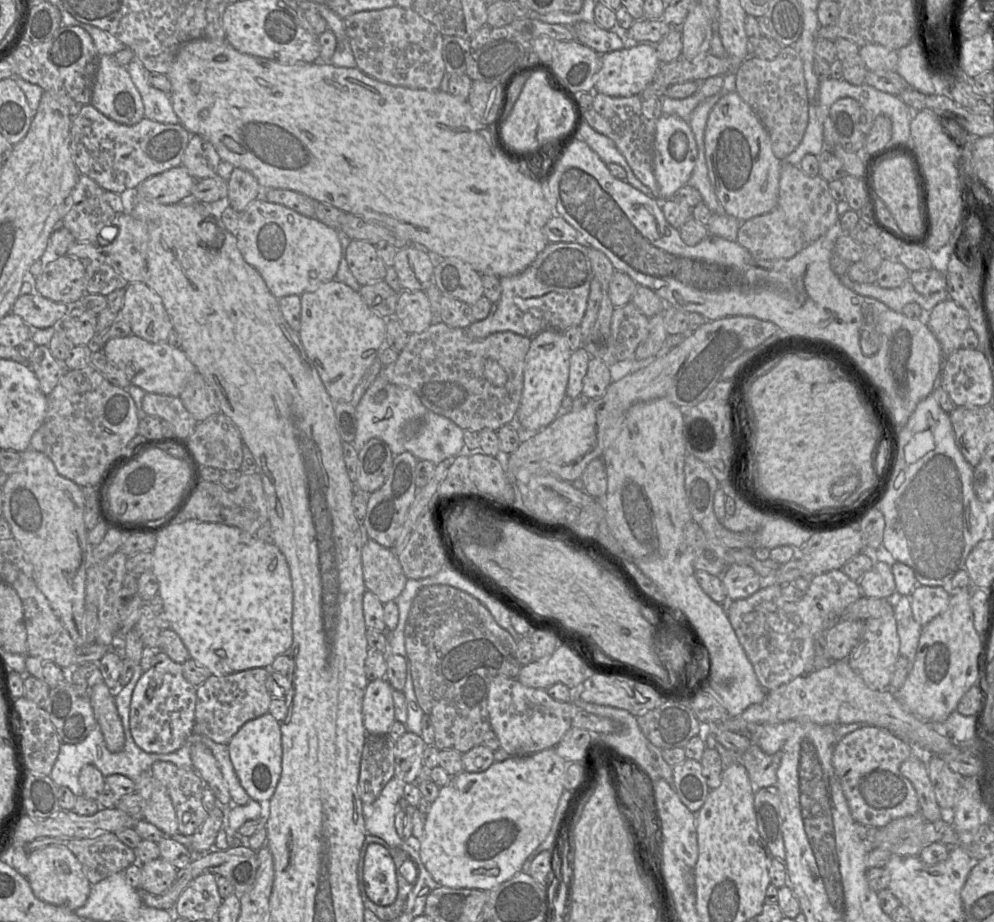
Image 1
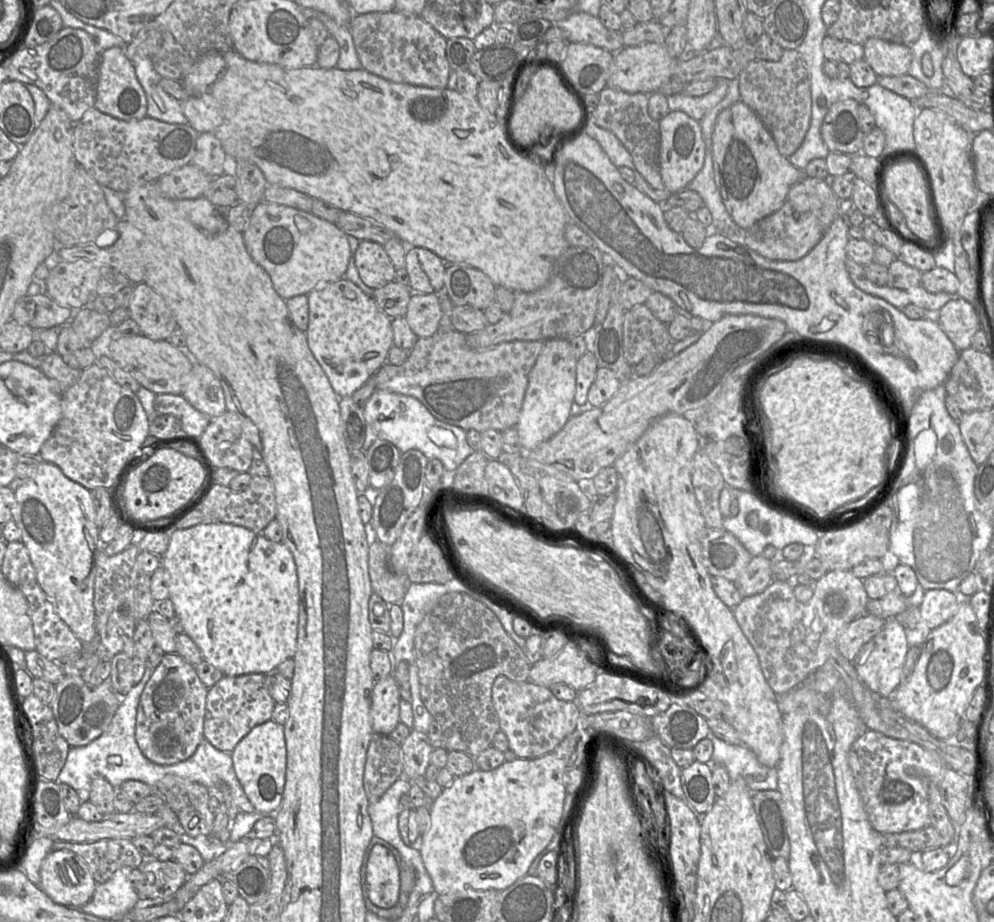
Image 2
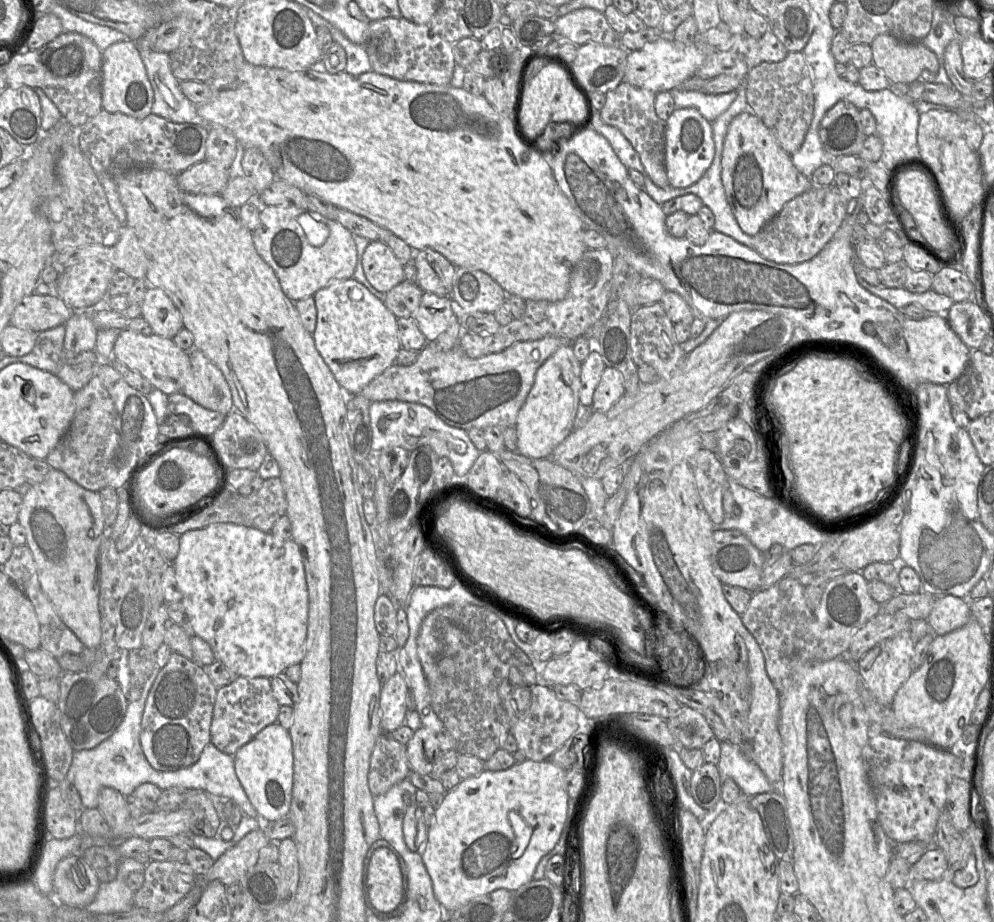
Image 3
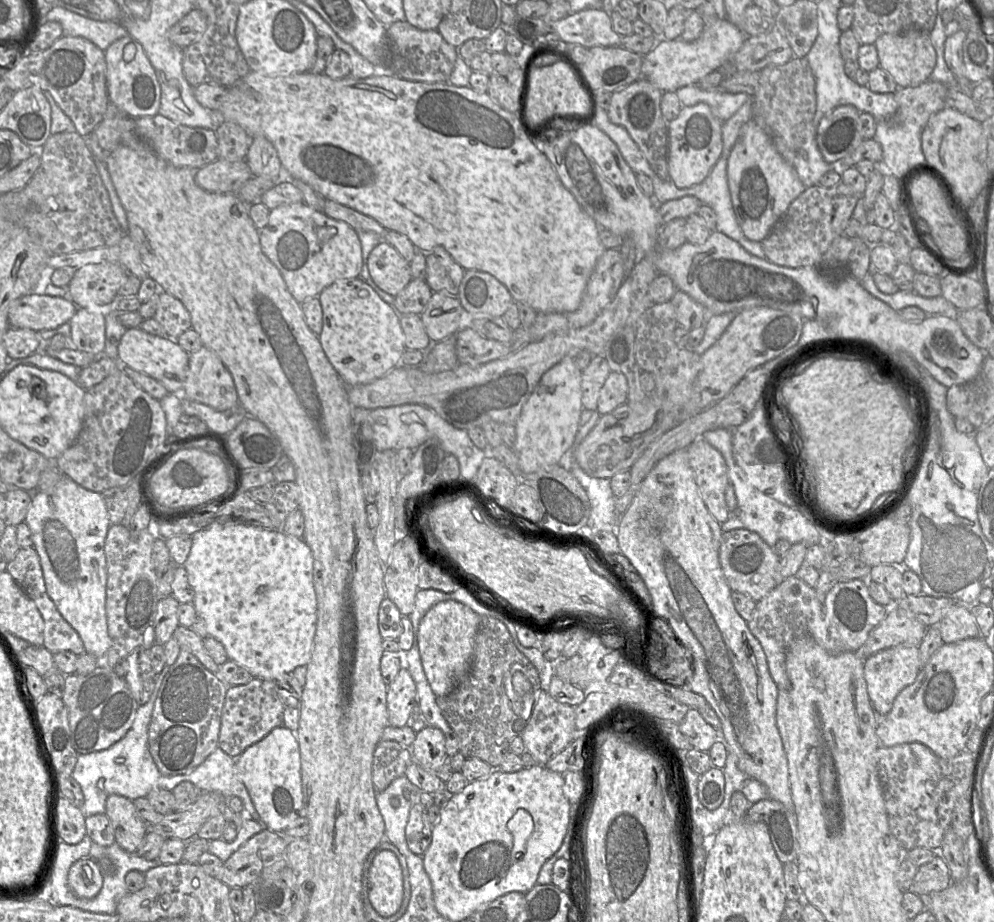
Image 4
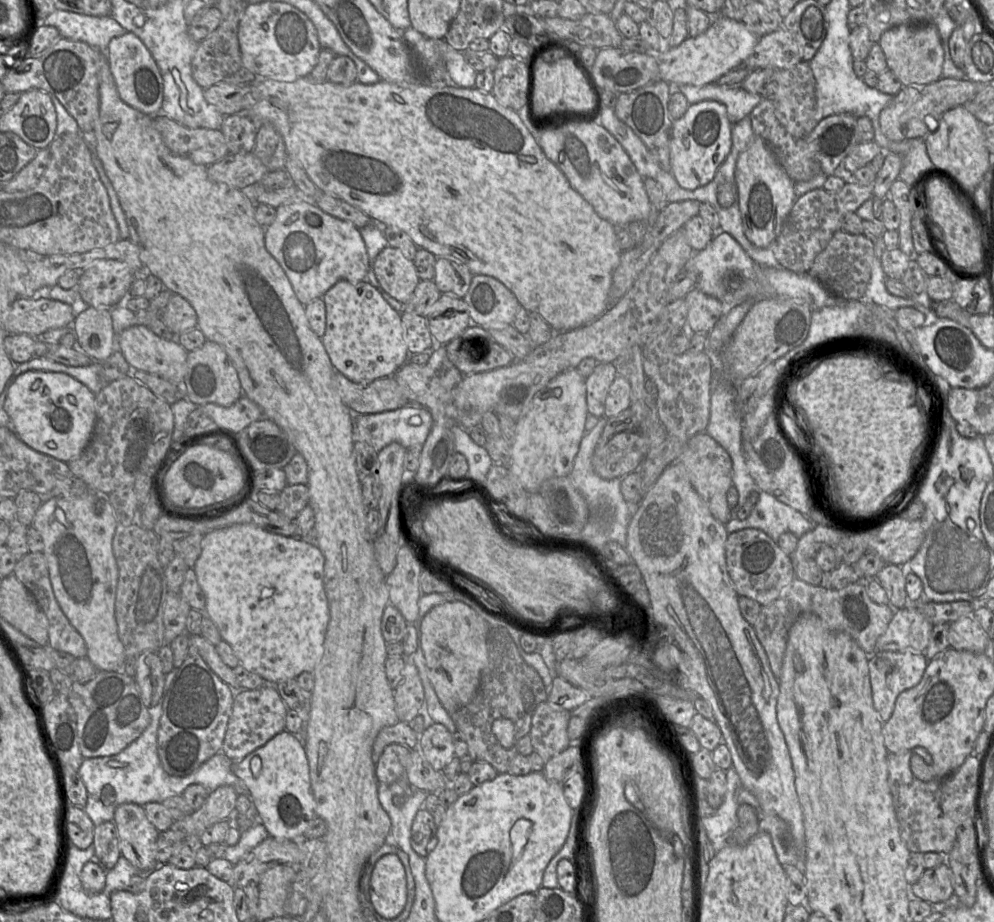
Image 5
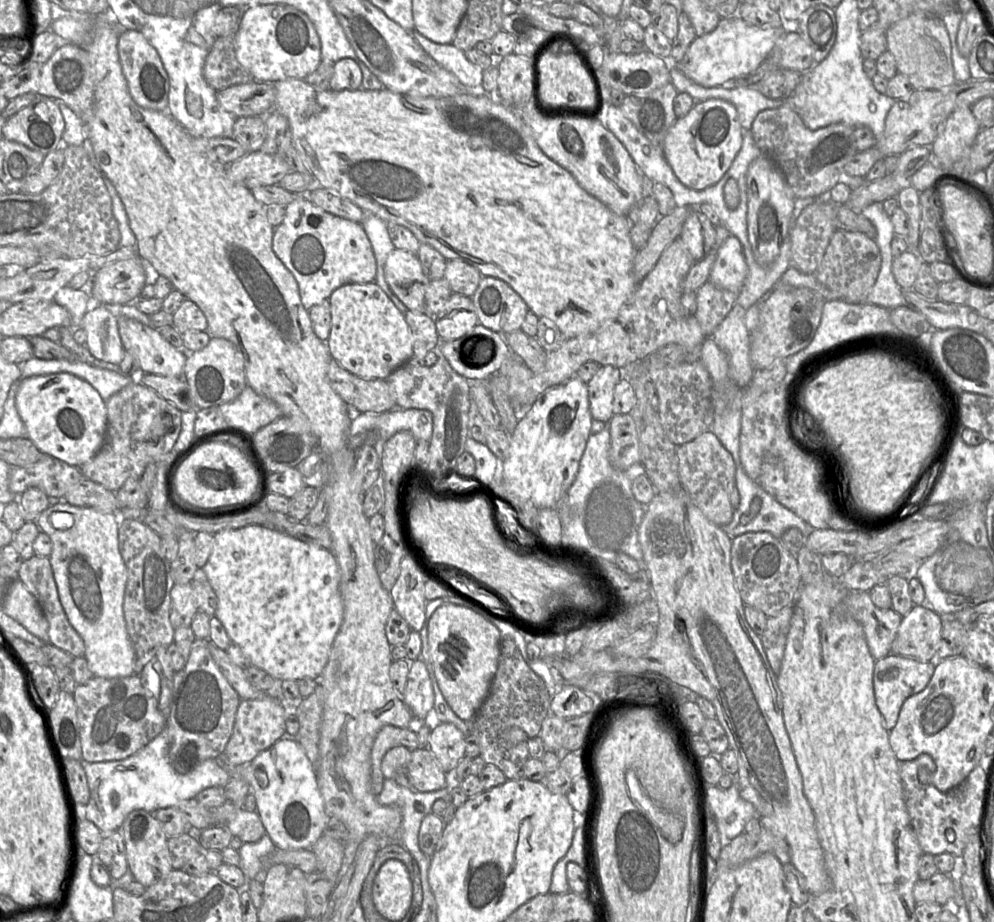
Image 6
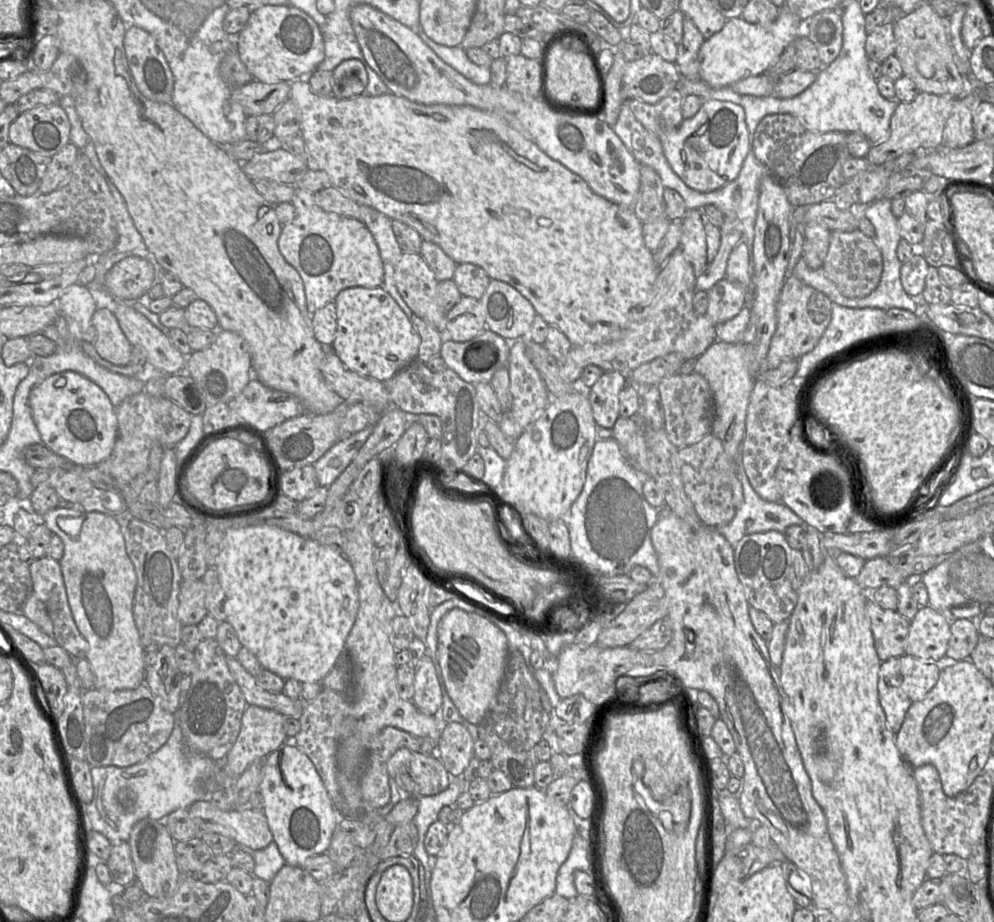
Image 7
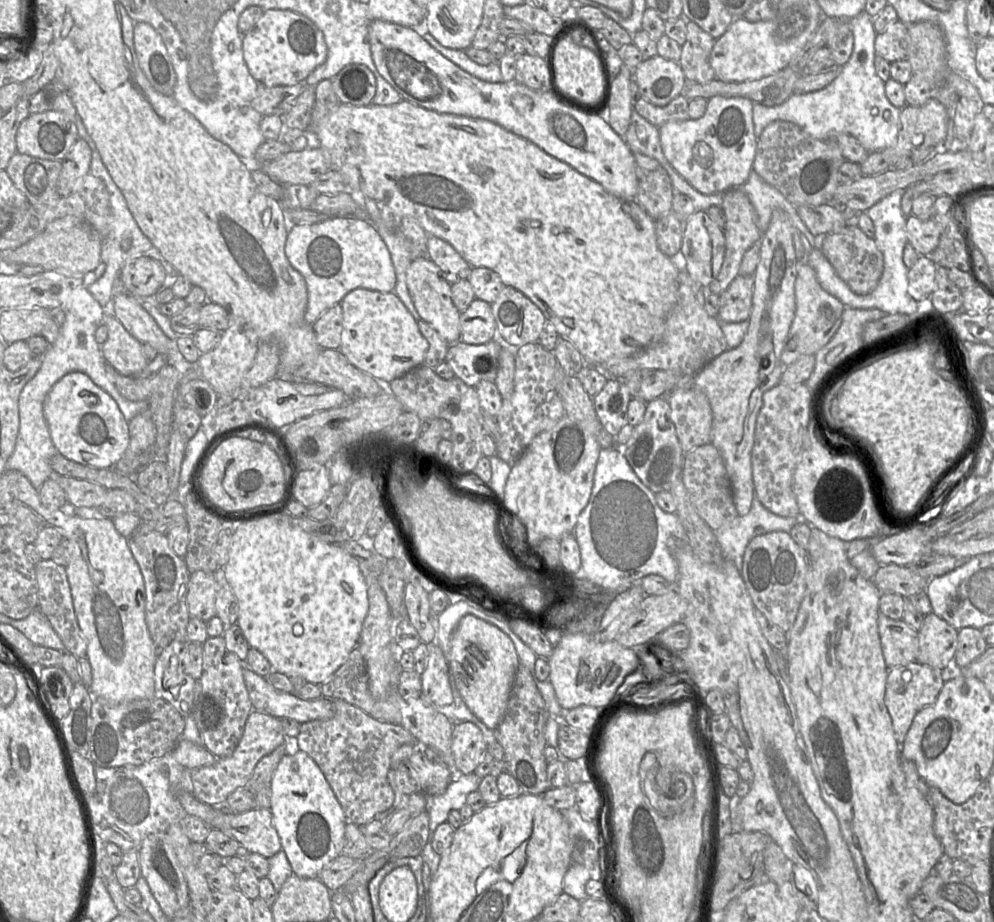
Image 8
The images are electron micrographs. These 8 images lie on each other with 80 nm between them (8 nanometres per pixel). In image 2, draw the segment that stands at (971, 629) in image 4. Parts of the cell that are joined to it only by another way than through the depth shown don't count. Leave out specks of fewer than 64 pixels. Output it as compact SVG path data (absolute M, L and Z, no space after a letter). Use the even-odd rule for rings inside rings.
M927 590L920 604L921 616L930 630L934 630L957 614L960 602L960 596L948 590Z

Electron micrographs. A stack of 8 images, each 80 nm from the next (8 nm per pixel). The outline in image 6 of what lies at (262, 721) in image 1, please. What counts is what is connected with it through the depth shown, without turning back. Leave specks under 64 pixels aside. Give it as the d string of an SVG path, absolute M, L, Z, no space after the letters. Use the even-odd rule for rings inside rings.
M284 735L273 746L259 753L252 761L239 766L229 766L226 762L226 769L230 775L230 778L242 778L249 784L250 792L253 793L256 799L257 813L262 821L266 833L269 835L276 848L283 850L310 849L311 846L323 835L329 822L330 816L325 810L324 800L318 787L316 767L310 762L304 749L295 739L295 737Z

